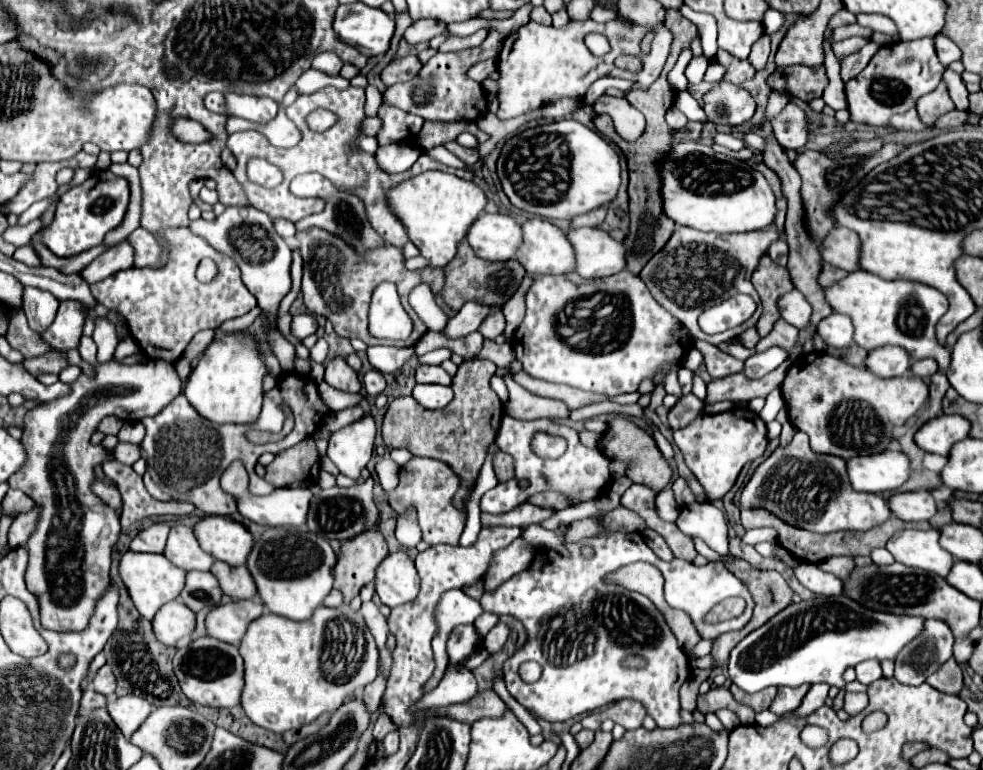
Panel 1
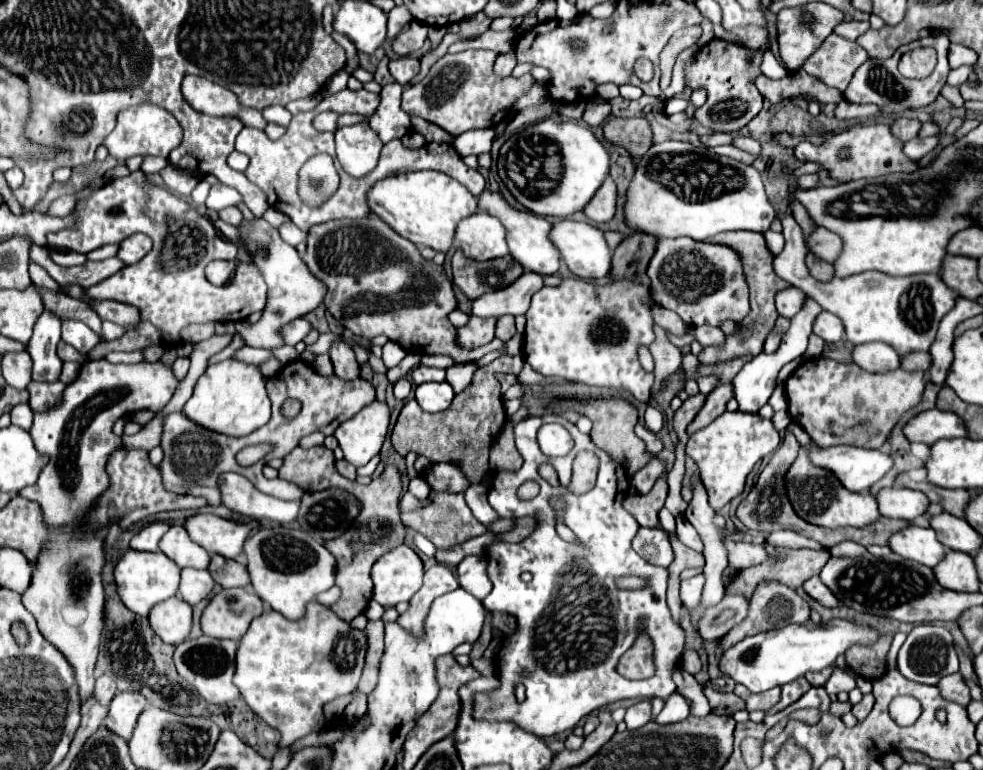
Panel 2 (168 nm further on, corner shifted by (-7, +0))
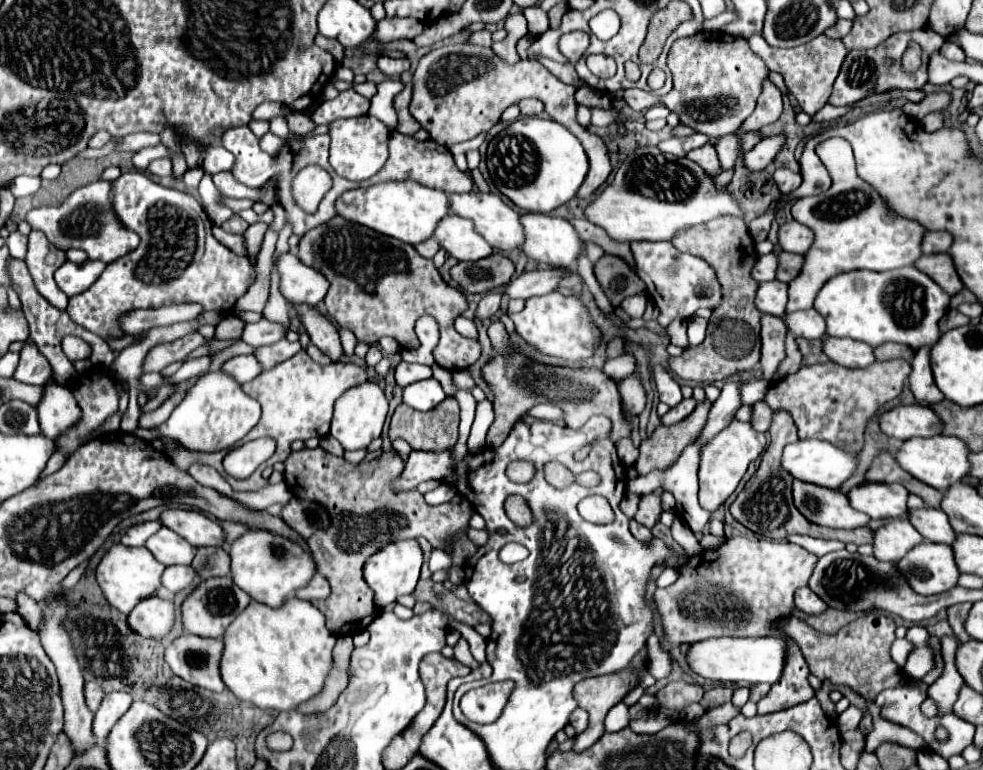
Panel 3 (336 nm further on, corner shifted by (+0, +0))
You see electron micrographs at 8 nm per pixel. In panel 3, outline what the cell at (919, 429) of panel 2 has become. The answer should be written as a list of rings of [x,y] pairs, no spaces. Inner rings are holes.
[[[919,404],[897,406],[885,412],[879,418],[879,422],[881,422],[881,430],[887,436],[899,440],[909,440],[915,436],[923,436],[923,438],[937,436],[945,426],[929,406],[919,406]]]

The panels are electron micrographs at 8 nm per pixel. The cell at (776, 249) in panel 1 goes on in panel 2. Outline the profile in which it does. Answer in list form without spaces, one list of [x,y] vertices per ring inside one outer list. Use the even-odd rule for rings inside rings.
[[[766,230],[766,232],[764,232],[764,238],[766,238],[766,244],[768,244],[770,252],[772,252],[774,256],[780,254],[780,250],[782,250],[782,246],[784,246],[782,234],[776,234],[776,232],[772,232],[772,230]]]

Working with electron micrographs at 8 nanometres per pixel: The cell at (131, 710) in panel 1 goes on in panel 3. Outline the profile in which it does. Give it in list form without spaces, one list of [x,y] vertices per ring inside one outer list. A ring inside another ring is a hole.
[[[111,692],[103,698],[103,702],[101,702],[101,706],[93,718],[93,734],[95,734],[99,744],[107,742],[109,730],[129,710],[131,702],[133,702],[131,694],[127,694],[127,692]]]

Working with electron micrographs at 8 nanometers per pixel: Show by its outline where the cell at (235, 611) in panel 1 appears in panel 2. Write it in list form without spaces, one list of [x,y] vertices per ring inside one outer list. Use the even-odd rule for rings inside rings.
[[[222,588],[204,608],[200,618],[200,628],[206,636],[212,636],[212,638],[240,640],[246,634],[250,622],[262,612],[264,612],[264,602],[250,588]]]

